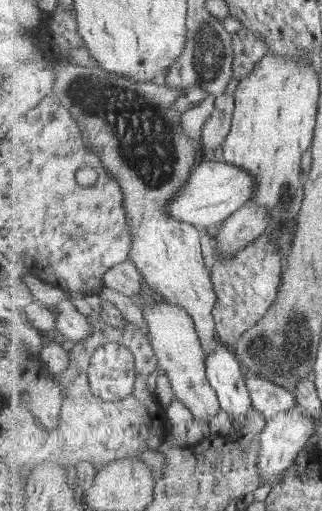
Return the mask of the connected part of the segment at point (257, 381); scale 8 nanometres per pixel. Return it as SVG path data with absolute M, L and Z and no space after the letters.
M247 371L246 382L252 395L253 407L262 413L266 420L277 417L277 414L287 413L298 408L296 395L279 386L257 371Z

